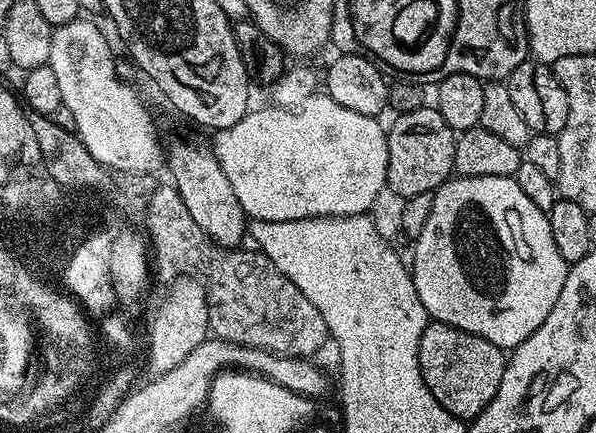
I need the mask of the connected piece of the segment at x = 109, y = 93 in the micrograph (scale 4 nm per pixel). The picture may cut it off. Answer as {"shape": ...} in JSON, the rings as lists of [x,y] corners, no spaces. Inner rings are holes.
{"shape":[[[76,19],[53,29],[53,51],[50,65],[57,74],[57,84],[61,86],[63,105],[73,111],[75,120],[74,132],[85,143],[89,155],[103,164],[107,169],[117,168],[119,171],[151,173],[155,171],[165,157],[165,149],[155,138],[155,121],[147,110],[148,102],[115,75],[116,54],[111,53],[111,45],[107,37],[91,21]]]}

